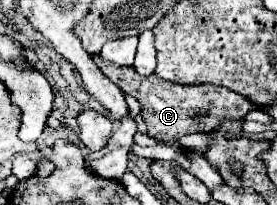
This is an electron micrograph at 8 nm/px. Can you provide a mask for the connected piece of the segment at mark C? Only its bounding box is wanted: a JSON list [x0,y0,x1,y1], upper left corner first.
[91,54,259,148]

